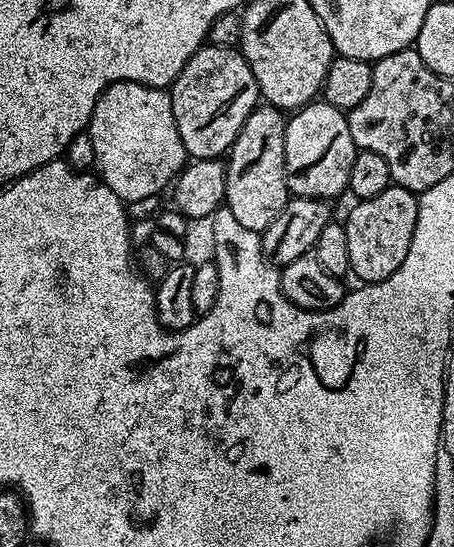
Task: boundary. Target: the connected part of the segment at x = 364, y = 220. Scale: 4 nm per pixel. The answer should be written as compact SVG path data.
M391 185L383 189L379 197L354 202L349 216L344 216L349 270L361 278L358 280L362 284L383 281L403 265L403 257L407 257L407 249L411 249L409 238L415 233L417 200L418 196L406 187Z

